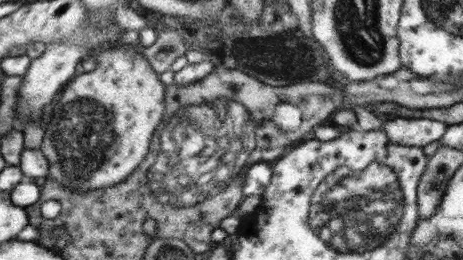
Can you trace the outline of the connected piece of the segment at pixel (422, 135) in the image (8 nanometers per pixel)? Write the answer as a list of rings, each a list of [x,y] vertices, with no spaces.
[[[394,119],[384,121],[382,131],[394,145],[423,147],[439,139],[447,125],[433,119]]]

